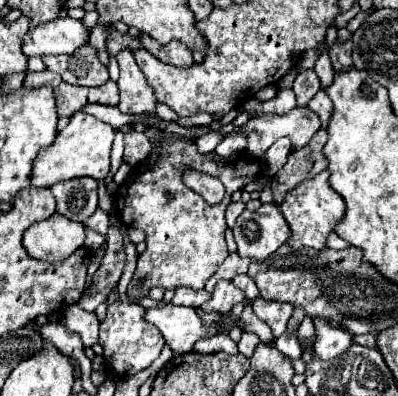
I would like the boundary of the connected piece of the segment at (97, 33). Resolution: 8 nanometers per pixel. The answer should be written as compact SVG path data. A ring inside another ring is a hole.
M97 25L95 26L90 34L89 44L100 50L106 50L106 39L108 34L109 25Z

